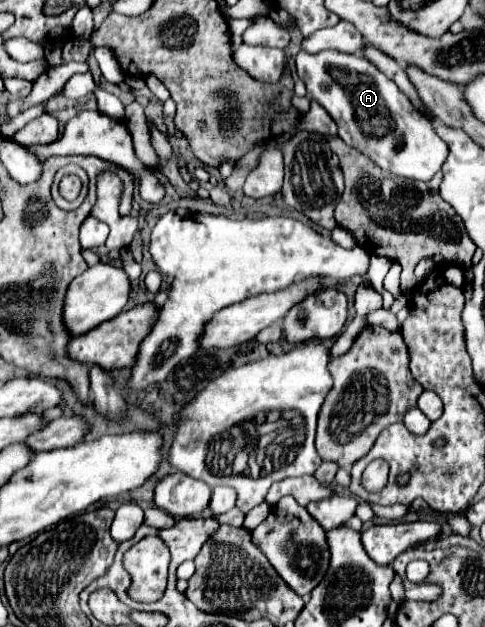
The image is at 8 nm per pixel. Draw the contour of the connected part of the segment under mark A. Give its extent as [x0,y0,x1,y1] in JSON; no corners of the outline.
[295,49,447,181]

